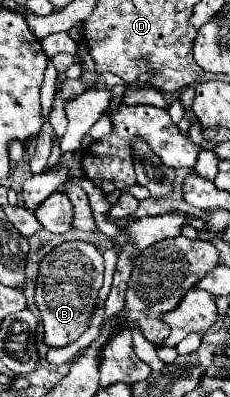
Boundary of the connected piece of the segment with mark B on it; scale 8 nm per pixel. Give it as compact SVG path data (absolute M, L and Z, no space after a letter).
M66 241L54 247L42 261L36 279L36 305L44 321L44 343L48 347L66 347L76 341L96 309L98 291L104 277L104 257L96 245L86 241Z

